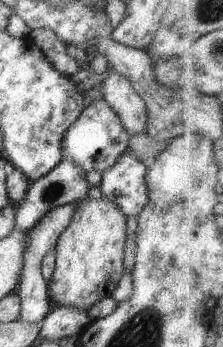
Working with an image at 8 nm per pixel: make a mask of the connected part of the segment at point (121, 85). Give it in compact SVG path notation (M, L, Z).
M111 73L102 80L100 92L103 99L117 114L125 132L130 136L146 132L145 104L133 90L123 74Z

